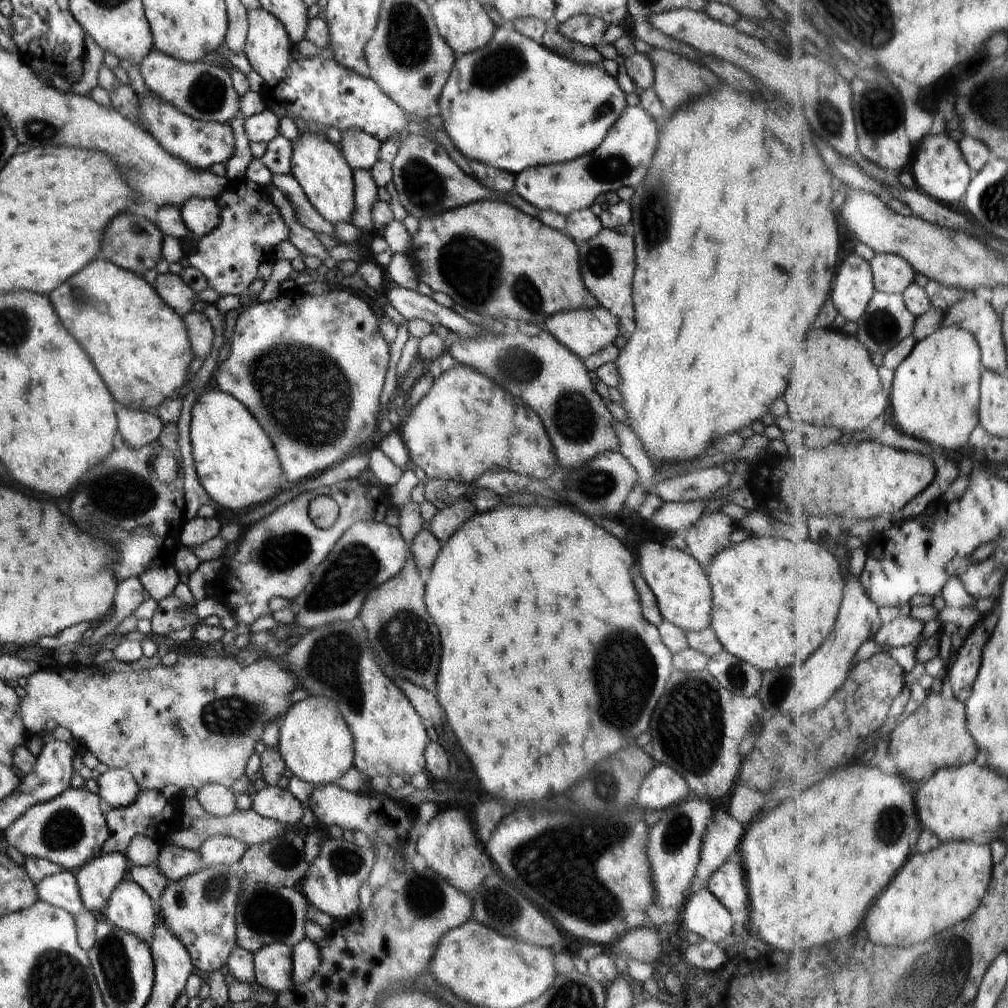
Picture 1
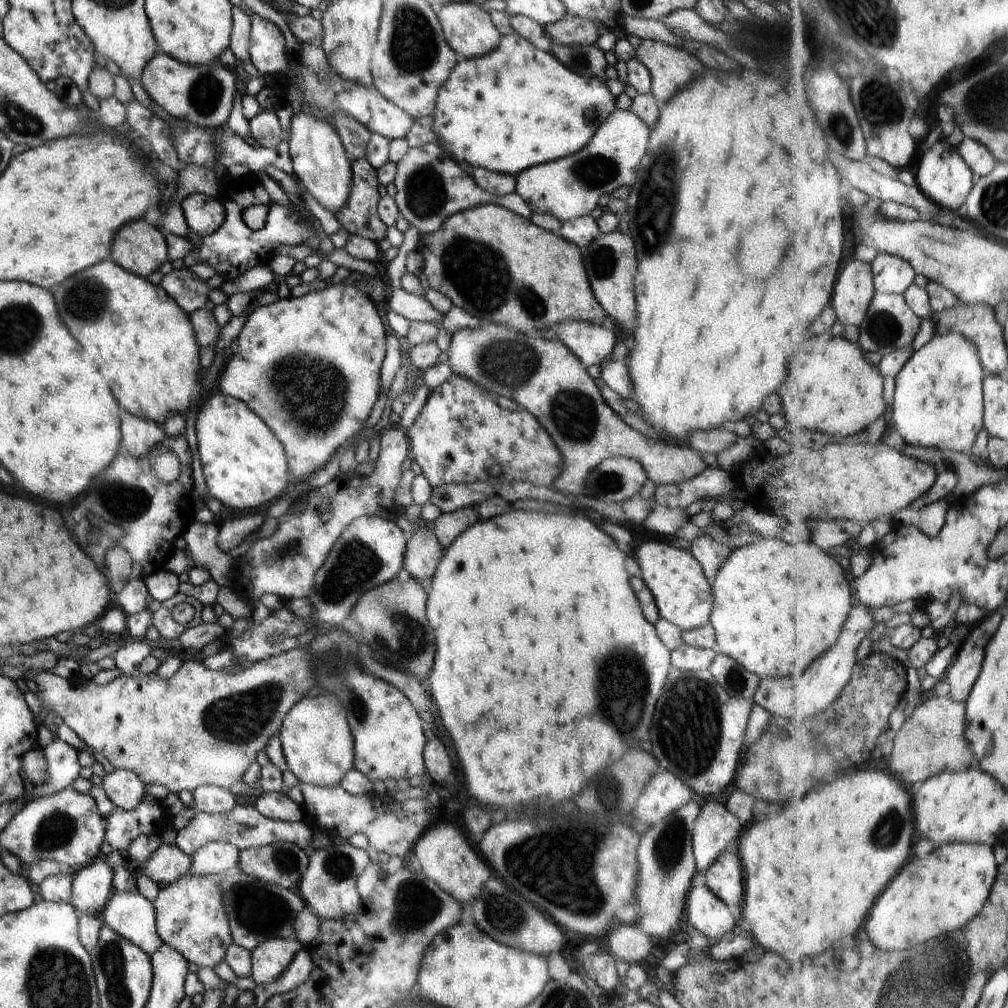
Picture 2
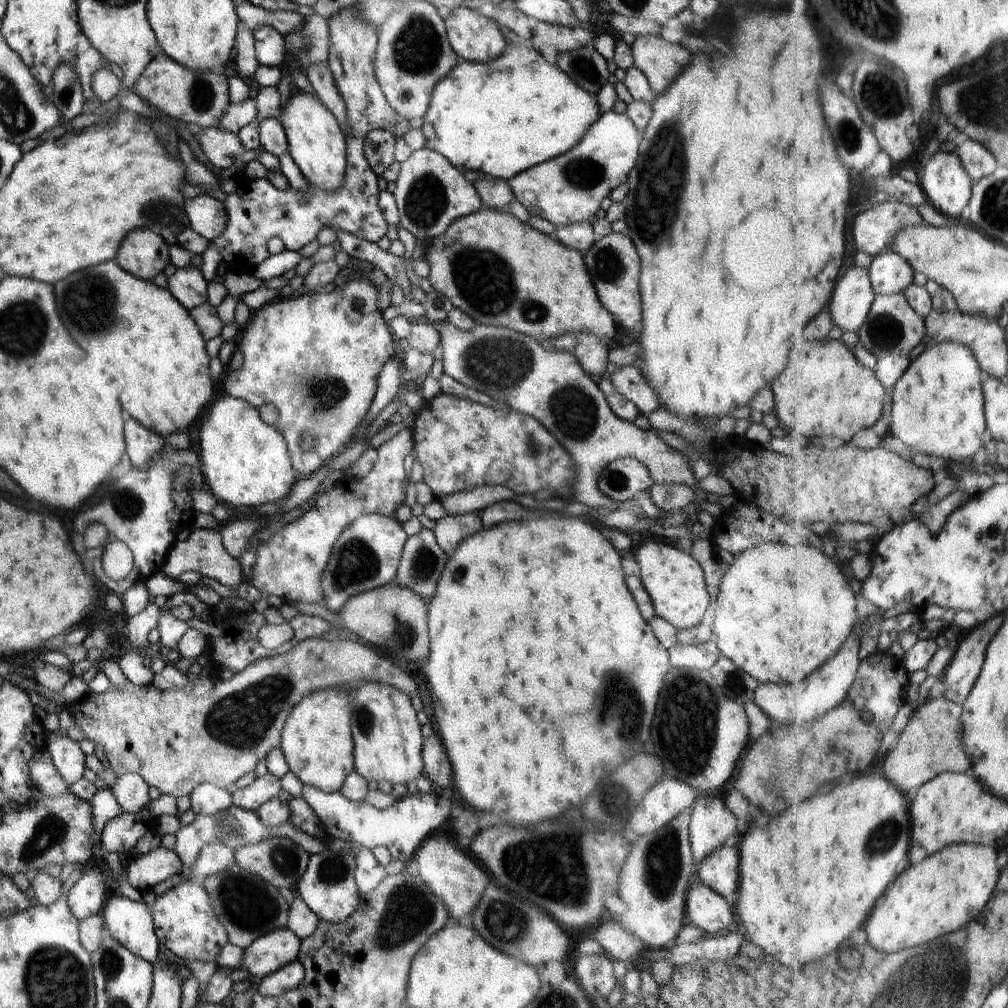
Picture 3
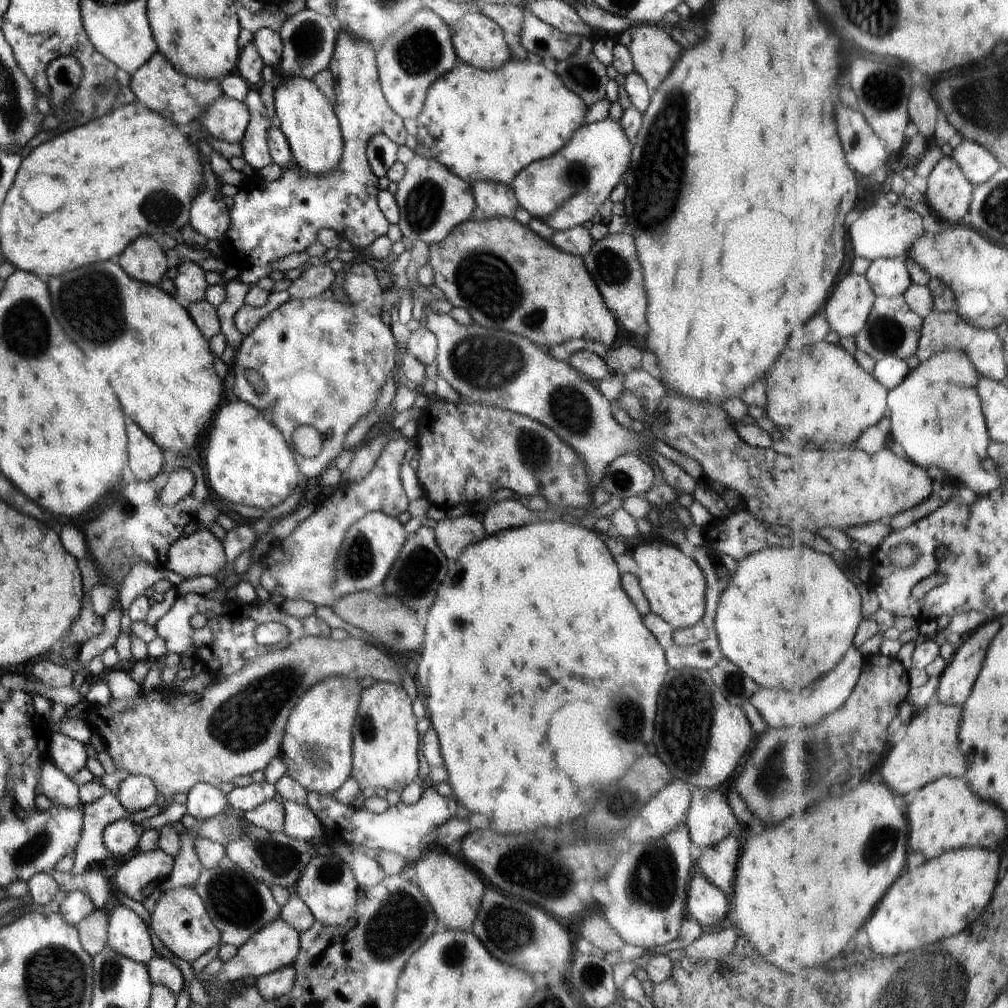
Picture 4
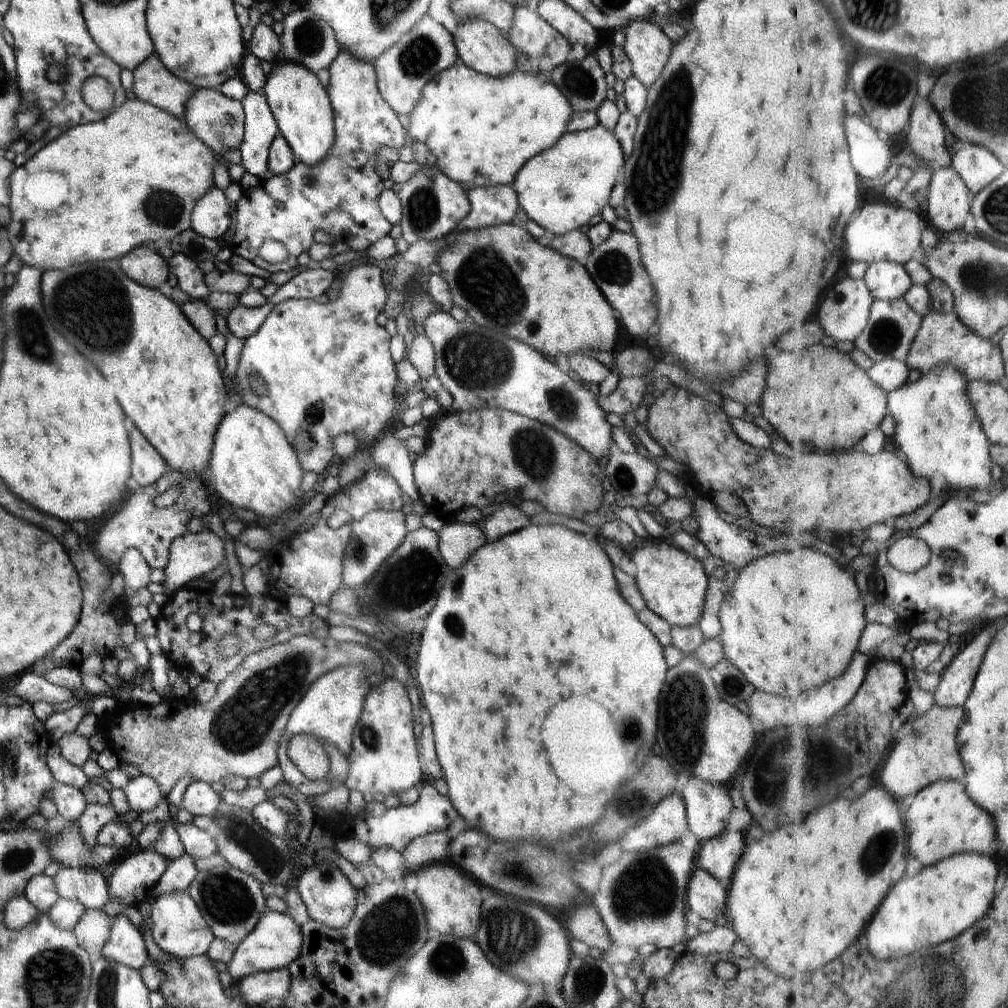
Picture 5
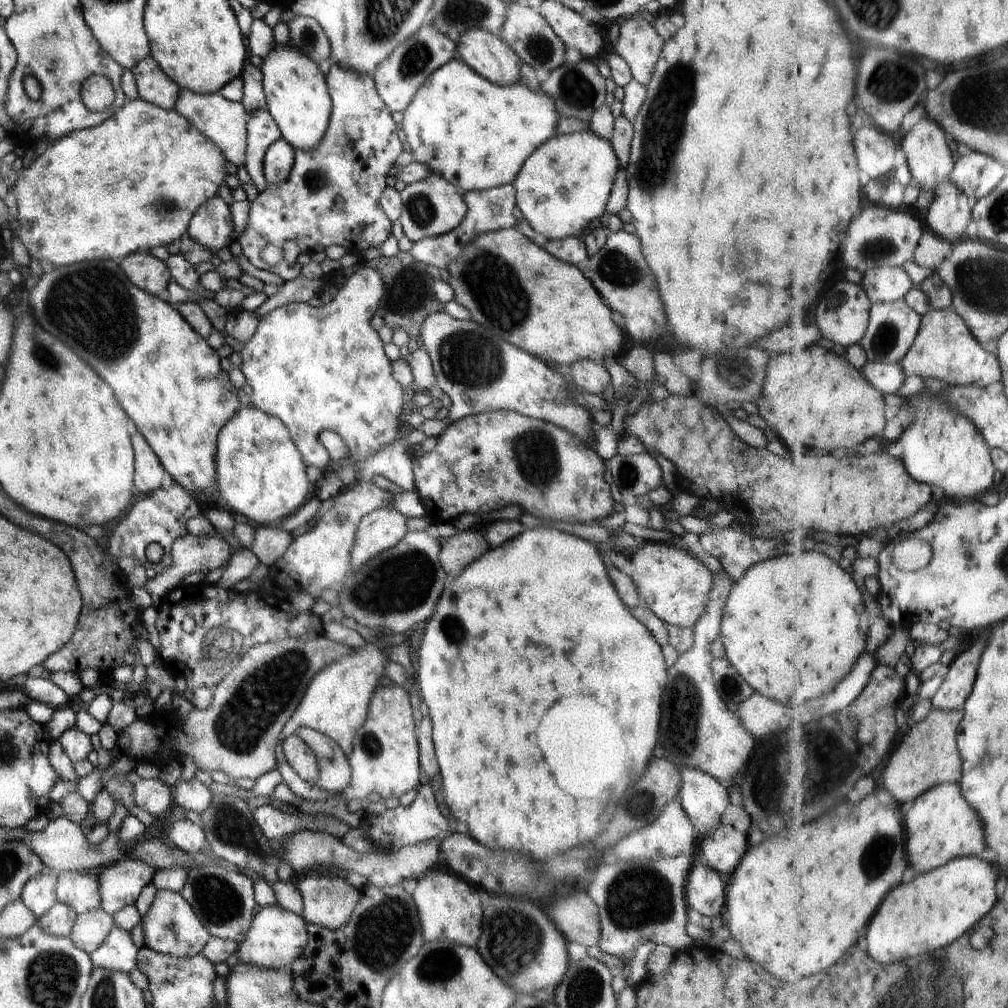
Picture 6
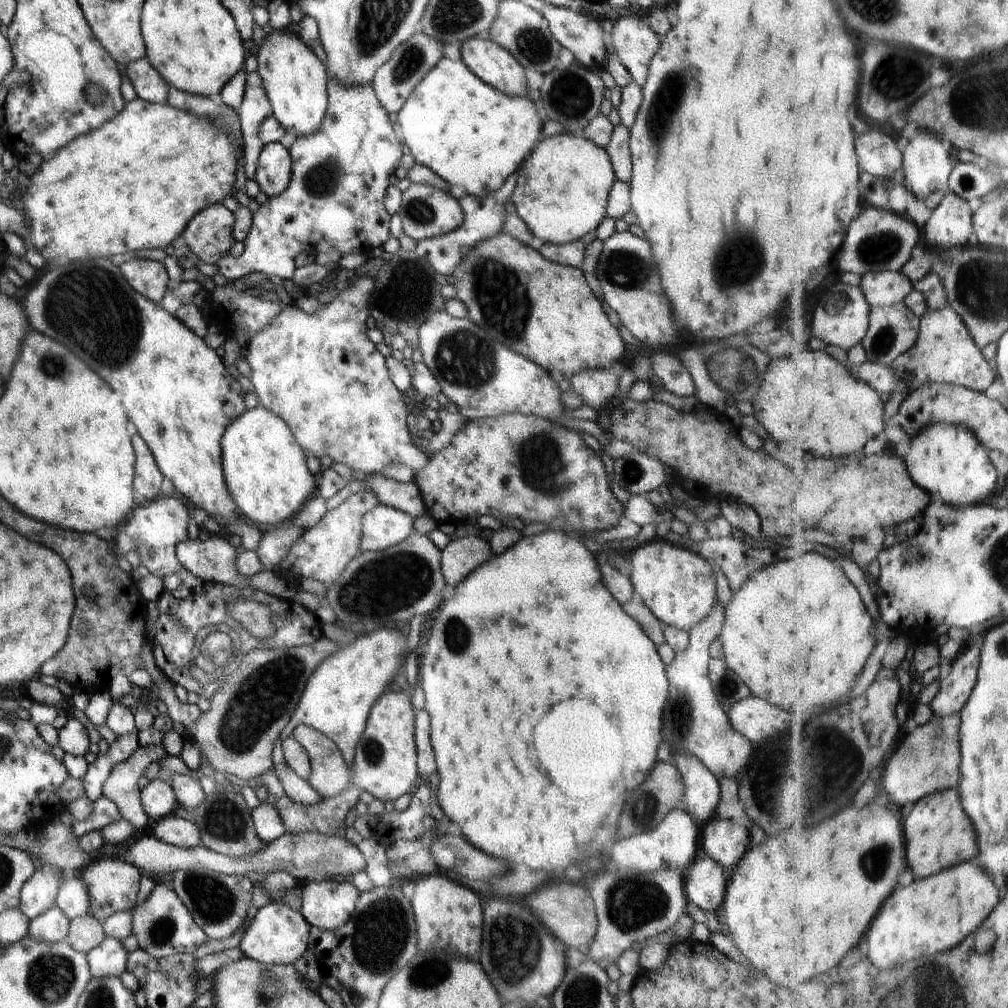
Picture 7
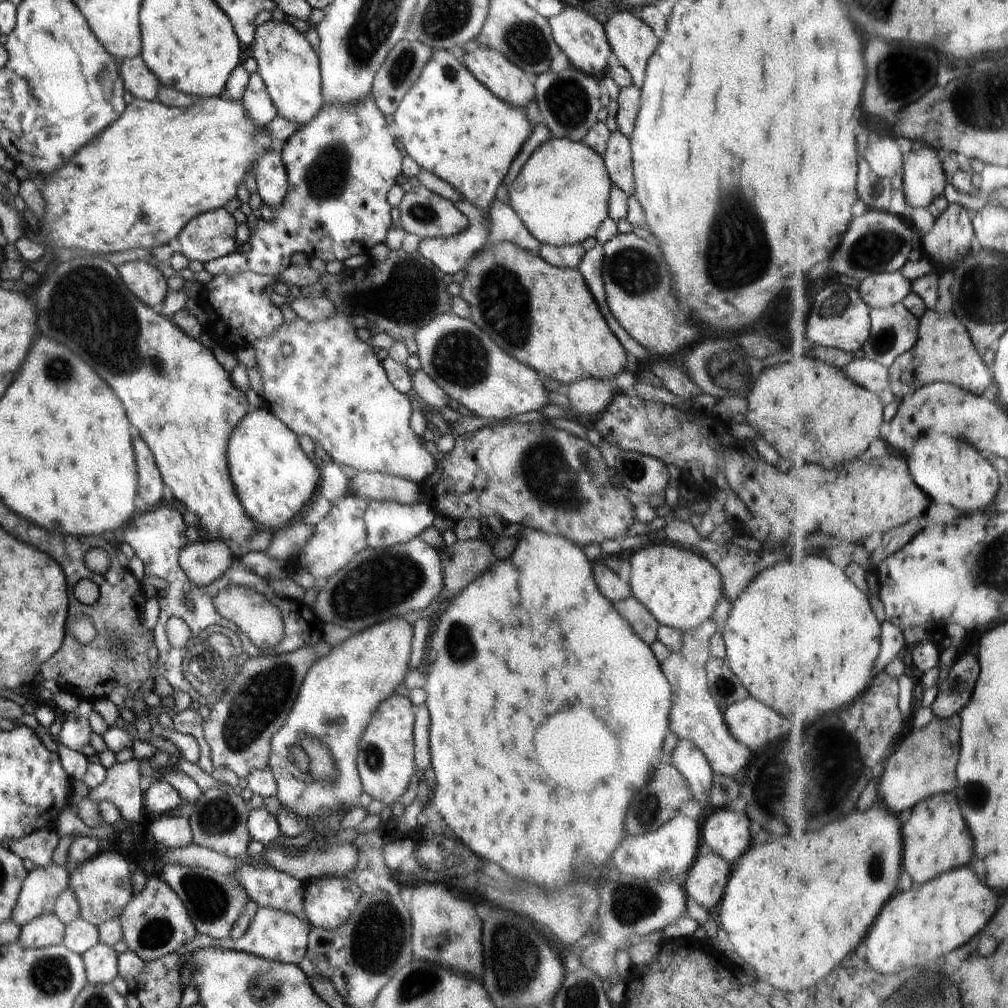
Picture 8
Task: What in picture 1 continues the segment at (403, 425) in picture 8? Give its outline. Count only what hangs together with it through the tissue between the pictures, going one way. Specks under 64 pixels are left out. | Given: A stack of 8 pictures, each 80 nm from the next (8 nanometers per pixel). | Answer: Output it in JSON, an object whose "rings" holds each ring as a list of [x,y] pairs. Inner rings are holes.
{"rings":[[[297,288],[280,292],[271,301],[255,303],[250,307],[240,309],[240,314],[234,326],[232,342],[230,342],[231,353],[229,357],[219,363],[216,376],[216,386],[225,393],[232,395],[238,402],[246,406],[246,410],[258,420],[264,432],[272,441],[283,470],[283,474],[290,482],[300,483],[309,475],[316,472],[325,472],[344,461],[348,456],[353,455],[354,448],[364,448],[370,441],[376,441],[378,437],[377,424],[381,418],[379,412],[379,398],[385,383],[387,366],[389,365],[391,352],[384,335],[379,329],[378,320],[374,311],[362,298],[348,293],[348,290],[329,290],[322,295],[300,294]]]}

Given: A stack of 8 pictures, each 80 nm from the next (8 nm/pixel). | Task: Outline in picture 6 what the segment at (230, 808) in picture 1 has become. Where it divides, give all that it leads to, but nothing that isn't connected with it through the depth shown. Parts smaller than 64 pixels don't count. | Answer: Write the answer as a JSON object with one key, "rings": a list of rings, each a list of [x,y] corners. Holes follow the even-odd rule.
{"rings":[[[196,777],[177,781],[172,786],[175,786],[172,798],[174,806],[182,806],[186,811],[192,810],[201,815],[212,804],[213,794]]]}

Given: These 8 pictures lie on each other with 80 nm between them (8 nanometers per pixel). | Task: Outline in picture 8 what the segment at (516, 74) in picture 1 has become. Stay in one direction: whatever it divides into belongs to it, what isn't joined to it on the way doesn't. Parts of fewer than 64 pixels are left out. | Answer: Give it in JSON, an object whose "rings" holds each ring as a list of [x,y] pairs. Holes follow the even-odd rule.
{"rings":[[[444,49],[432,54],[393,115],[393,130],[406,154],[422,169],[434,173],[453,186],[466,201],[480,210],[488,210],[491,202],[496,199],[496,189],[502,184],[510,163],[518,156],[522,145],[532,132],[526,109],[510,107],[501,101],[457,58]]]}

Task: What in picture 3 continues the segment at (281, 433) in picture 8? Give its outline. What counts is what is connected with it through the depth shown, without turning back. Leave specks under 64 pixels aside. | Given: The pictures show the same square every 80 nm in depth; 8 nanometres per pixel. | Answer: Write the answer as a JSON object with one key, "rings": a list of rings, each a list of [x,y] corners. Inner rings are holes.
{"rings":[[[225,393],[208,406],[205,414],[199,433],[200,462],[203,477],[208,482],[207,486],[214,492],[214,497],[220,501],[224,500],[228,506],[253,509],[272,501],[286,500],[299,475],[293,467],[286,441],[276,428],[262,421],[257,408],[250,406],[245,400]]]}

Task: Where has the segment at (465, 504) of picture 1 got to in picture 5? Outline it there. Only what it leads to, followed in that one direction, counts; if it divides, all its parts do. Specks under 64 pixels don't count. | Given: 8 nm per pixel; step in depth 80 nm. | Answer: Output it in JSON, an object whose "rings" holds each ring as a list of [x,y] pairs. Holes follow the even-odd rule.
{"rings":[[[453,519],[446,520],[437,534],[439,553],[450,570],[460,568],[470,555],[487,543],[480,524],[461,524]]]}

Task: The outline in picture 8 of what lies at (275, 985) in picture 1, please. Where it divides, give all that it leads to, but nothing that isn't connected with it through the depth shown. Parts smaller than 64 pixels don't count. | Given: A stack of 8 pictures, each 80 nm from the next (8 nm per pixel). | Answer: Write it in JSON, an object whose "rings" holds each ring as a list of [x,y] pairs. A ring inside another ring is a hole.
{"rings":[[[259,906],[258,910],[253,913],[253,919],[247,931],[239,939],[234,940],[228,935],[228,938],[216,940],[216,938],[206,936],[206,934],[198,934],[192,941],[180,946],[175,953],[178,956],[185,957],[196,949],[218,946],[225,949],[244,951],[266,960],[297,965],[307,953],[309,928],[309,922],[303,921],[296,915]]]}

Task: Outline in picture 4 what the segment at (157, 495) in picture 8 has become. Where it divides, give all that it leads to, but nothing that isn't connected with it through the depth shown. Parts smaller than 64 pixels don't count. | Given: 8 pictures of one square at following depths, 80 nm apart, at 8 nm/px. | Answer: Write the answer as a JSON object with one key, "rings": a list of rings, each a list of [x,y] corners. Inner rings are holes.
{"rings":[[[125,417],[128,441],[128,464],[138,481],[149,481],[162,472],[165,453],[130,418]]]}

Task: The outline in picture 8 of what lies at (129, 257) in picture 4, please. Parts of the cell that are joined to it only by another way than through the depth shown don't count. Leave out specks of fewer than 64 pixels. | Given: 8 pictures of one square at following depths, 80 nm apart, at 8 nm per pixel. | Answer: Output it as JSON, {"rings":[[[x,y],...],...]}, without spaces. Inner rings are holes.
{"rings":[[[129,261],[117,267],[126,288],[147,304],[150,308],[159,309],[170,291],[167,279],[156,267],[146,261]]]}

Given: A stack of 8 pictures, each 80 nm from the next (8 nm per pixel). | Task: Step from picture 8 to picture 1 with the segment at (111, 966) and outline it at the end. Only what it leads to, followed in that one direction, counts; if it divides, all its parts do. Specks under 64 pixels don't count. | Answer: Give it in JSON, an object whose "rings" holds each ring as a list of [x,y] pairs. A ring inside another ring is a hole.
{"rings":[[[122,880],[103,910],[108,922],[148,946],[153,941],[157,912],[154,901],[134,881]]]}

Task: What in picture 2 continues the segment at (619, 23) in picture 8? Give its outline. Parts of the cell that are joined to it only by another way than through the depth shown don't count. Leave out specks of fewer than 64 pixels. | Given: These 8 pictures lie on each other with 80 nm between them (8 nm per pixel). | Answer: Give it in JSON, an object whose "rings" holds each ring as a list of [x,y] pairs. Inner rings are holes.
{"rings":[[[640,39],[635,58],[648,69],[651,92],[659,104],[704,72],[702,63],[687,50],[654,40]]]}

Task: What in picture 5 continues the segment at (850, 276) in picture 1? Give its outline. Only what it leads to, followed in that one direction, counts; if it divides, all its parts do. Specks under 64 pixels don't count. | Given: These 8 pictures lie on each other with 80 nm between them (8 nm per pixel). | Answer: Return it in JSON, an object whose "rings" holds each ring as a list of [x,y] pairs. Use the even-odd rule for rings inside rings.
{"rings":[[[847,277],[840,284],[828,290],[828,296],[822,301],[820,308],[820,322],[826,328],[826,334],[832,336],[834,340],[859,339],[862,333],[869,327],[873,310],[873,304],[877,301],[869,284],[865,279],[854,279]]]}

